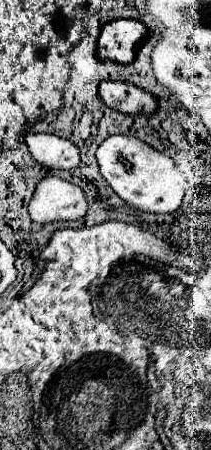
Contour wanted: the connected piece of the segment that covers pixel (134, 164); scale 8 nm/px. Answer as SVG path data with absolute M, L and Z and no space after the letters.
M110 135L96 151L102 177L128 205L150 213L174 213L186 193L186 179L176 163L148 143L130 135Z

